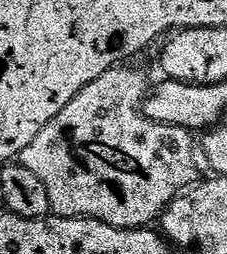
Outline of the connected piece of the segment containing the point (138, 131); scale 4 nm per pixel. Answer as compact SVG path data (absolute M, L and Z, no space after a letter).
M114 67L110 71L98 75L98 79L94 79L94 83L82 87L82 91L78 91L78 95L74 95L74 99L70 99L68 106L50 124L42 127L42 131L36 136L34 143L30 143L30 147L26 147L20 152L19 164L26 166L30 171L34 171L34 175L38 175L38 179L42 179L42 183L46 183L46 191L50 195L50 203L52 204L51 212L55 216L91 217L93 221L101 221L115 229L143 229L151 226L152 220L155 217L157 220L175 197L197 184L196 157L198 161L198 145L197 142L196 145L192 142L193 134L189 130L179 129L177 125L163 125L144 116L142 102L149 92L150 84L148 85L147 79L138 70L128 68Z

